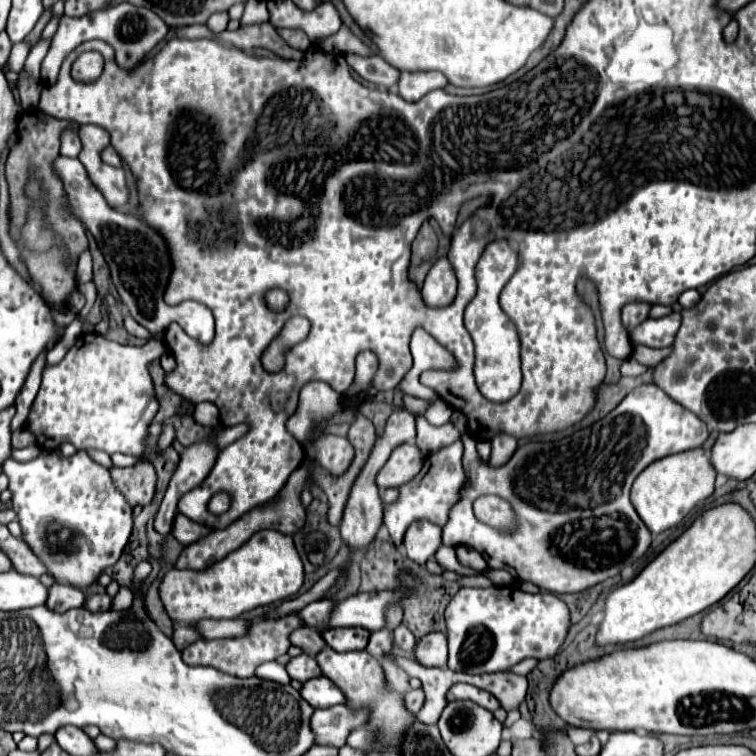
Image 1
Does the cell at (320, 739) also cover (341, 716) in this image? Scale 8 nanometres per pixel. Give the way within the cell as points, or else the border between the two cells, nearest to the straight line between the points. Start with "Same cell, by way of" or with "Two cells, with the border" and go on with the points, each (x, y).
Same cell, by way of (342, 727)

